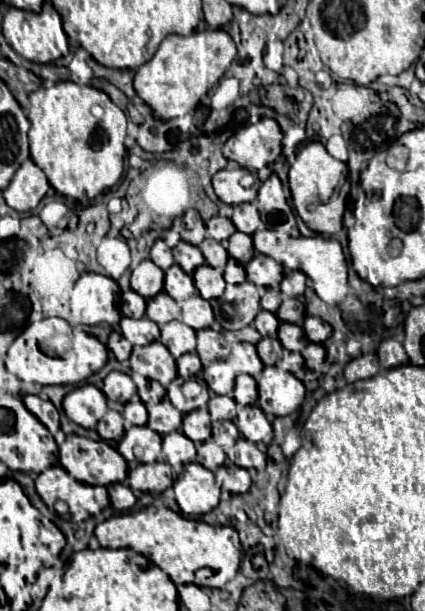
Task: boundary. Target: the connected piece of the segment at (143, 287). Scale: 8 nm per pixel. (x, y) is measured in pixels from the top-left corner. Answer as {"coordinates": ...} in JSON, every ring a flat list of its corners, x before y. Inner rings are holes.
{"coordinates":[[144,259,130,273,130,287,144,299,152,299,164,289,164,271,158,269,150,259]]}

